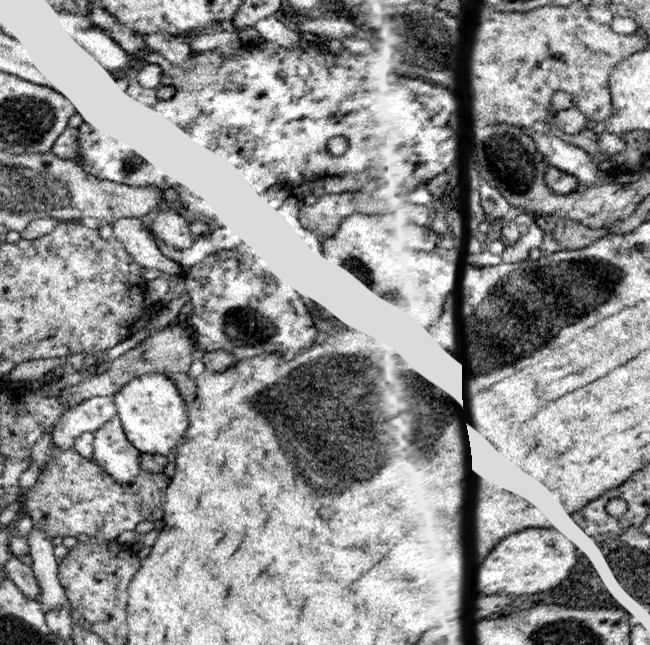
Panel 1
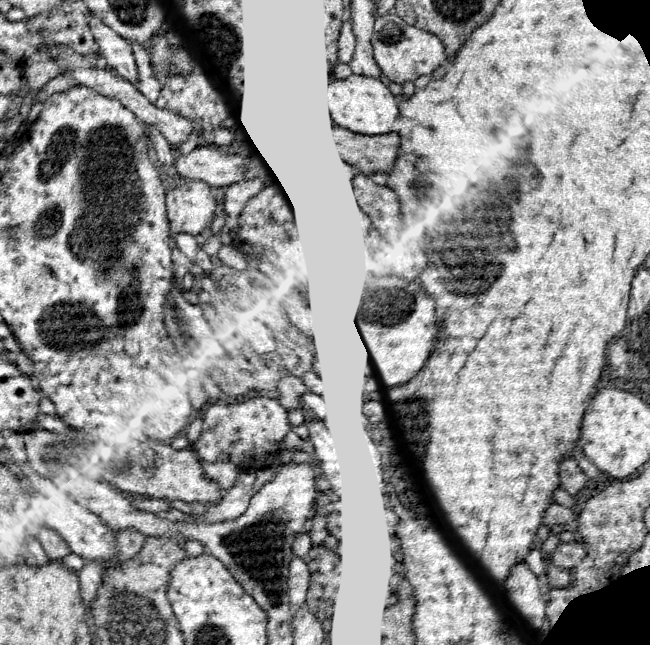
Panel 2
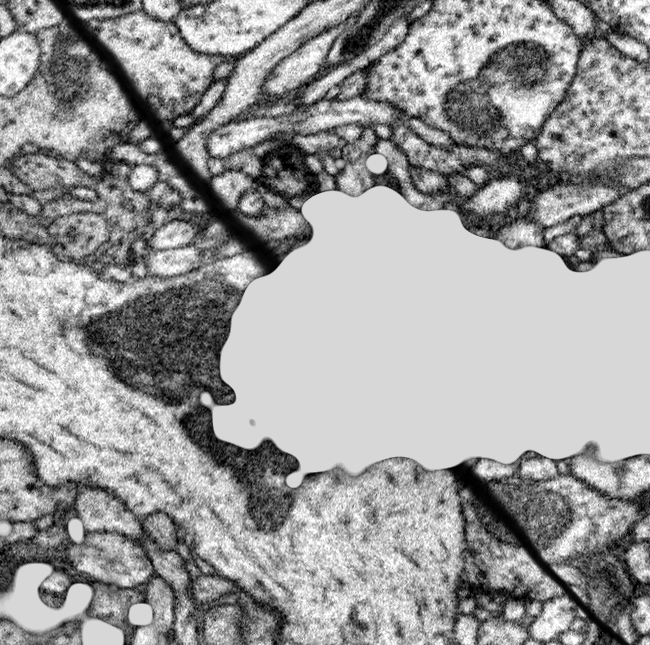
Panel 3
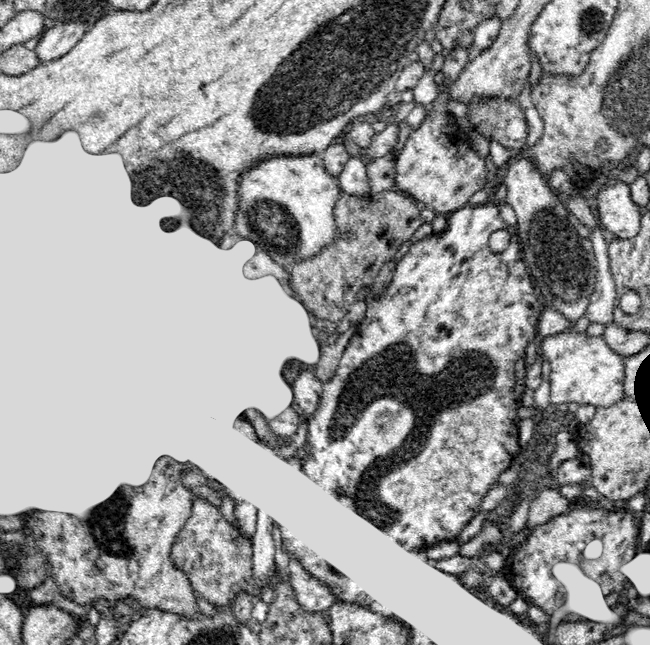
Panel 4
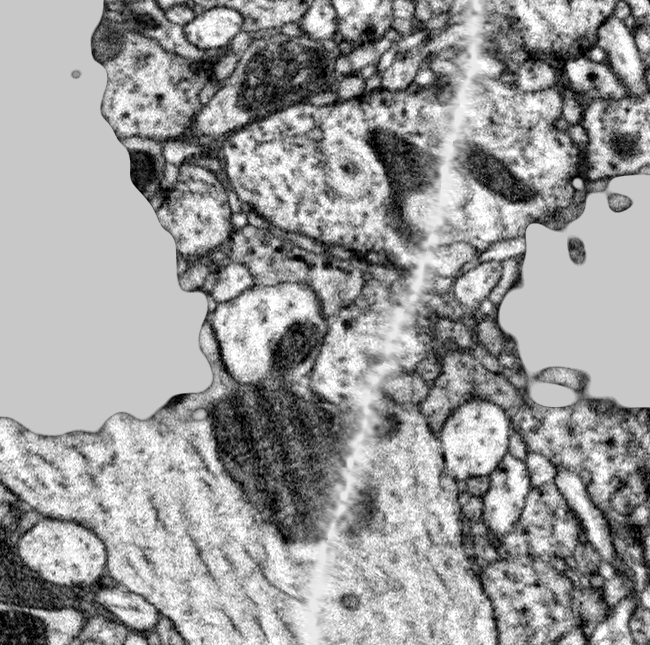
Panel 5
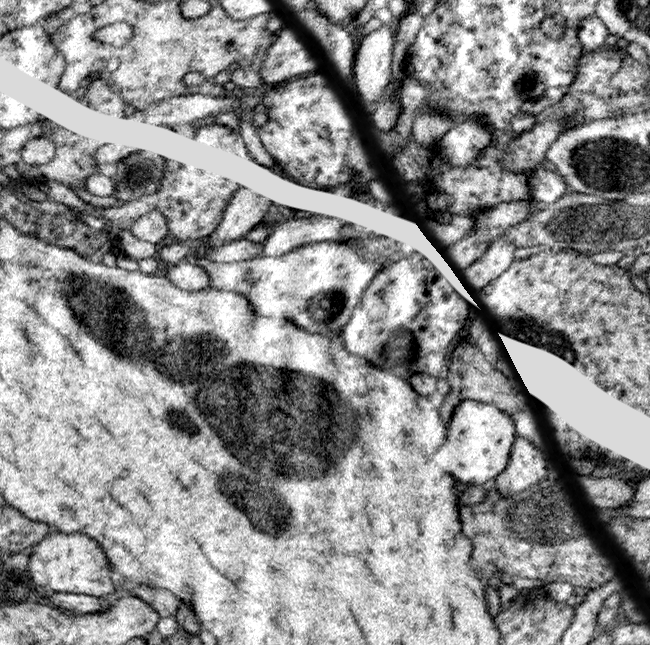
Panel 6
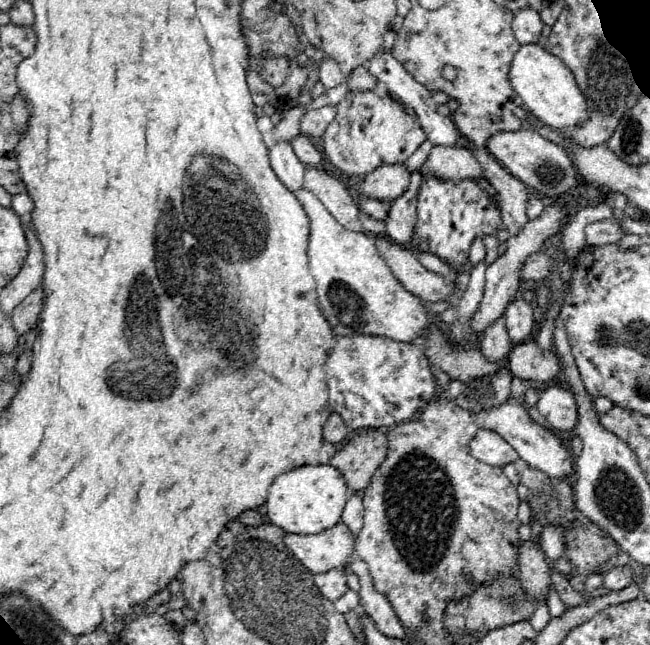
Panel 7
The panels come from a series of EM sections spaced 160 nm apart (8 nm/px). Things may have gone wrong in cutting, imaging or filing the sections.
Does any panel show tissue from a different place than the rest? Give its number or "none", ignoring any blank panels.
none

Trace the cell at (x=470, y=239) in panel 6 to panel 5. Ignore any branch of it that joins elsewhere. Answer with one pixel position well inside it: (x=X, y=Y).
(x=448, y=261)

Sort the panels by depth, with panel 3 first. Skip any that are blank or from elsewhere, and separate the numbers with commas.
3, 7, 6, 1, 5, 4, 2

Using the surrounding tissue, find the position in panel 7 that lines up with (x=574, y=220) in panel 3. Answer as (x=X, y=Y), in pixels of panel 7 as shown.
(x=553, y=482)

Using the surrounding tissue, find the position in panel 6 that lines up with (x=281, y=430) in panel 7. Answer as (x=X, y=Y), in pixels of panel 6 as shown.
(x=397, y=425)

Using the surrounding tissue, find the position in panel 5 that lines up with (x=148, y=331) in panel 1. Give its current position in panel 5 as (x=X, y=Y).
(x=483, y=348)

